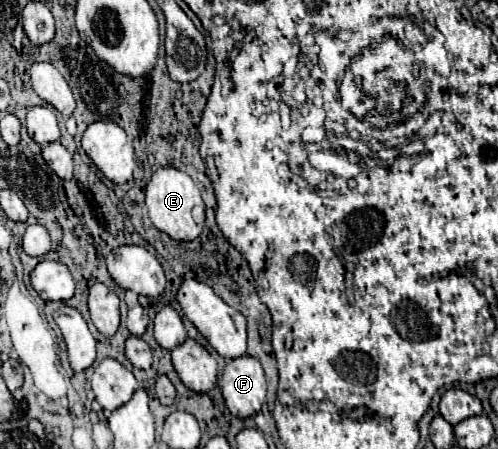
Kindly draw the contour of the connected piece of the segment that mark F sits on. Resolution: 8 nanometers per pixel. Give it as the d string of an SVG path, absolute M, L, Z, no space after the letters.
M251 356L229 360L219 378L219 390L233 416L249 418L257 414L265 402L267 392L261 362Z

